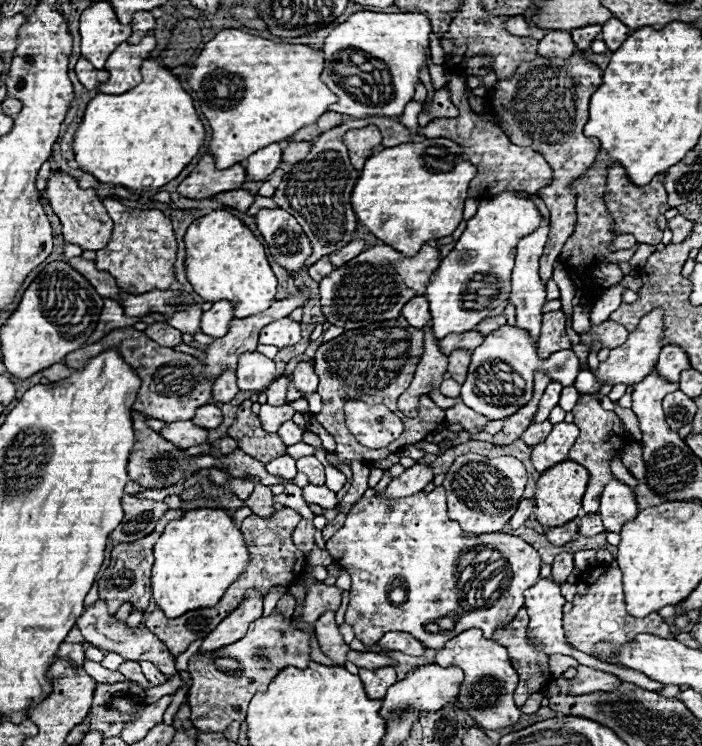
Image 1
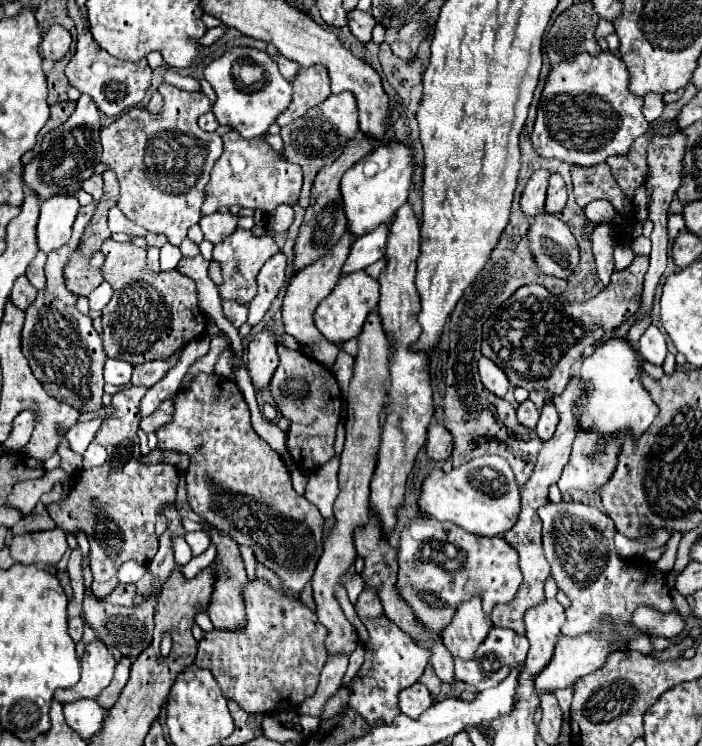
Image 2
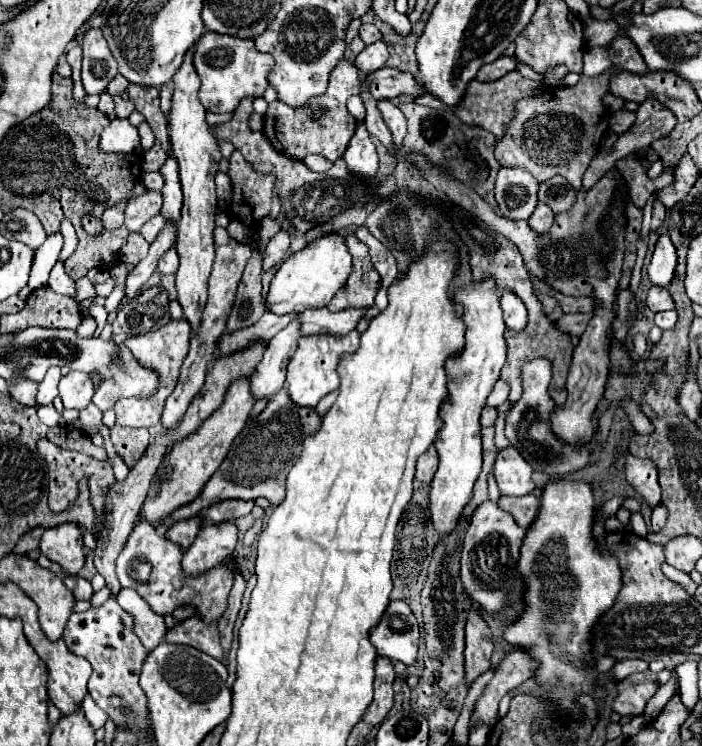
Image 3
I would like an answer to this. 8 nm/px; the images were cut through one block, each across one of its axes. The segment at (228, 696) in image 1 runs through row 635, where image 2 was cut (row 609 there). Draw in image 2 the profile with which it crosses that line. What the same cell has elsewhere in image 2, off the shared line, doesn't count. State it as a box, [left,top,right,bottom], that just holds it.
[194,578,328,714]

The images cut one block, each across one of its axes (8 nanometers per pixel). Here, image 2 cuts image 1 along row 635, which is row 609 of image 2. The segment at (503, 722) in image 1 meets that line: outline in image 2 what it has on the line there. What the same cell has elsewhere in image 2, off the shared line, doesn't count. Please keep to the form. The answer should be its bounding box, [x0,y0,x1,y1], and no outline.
[442,598,492,660]

